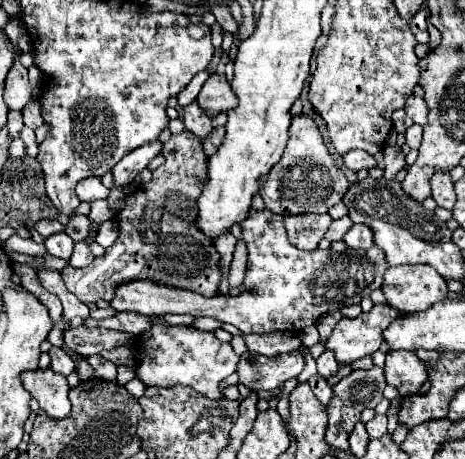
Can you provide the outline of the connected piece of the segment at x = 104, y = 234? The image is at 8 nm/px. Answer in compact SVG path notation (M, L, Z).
M106 221L99 228L96 242L106 249L113 245L118 236L119 230L115 221Z

